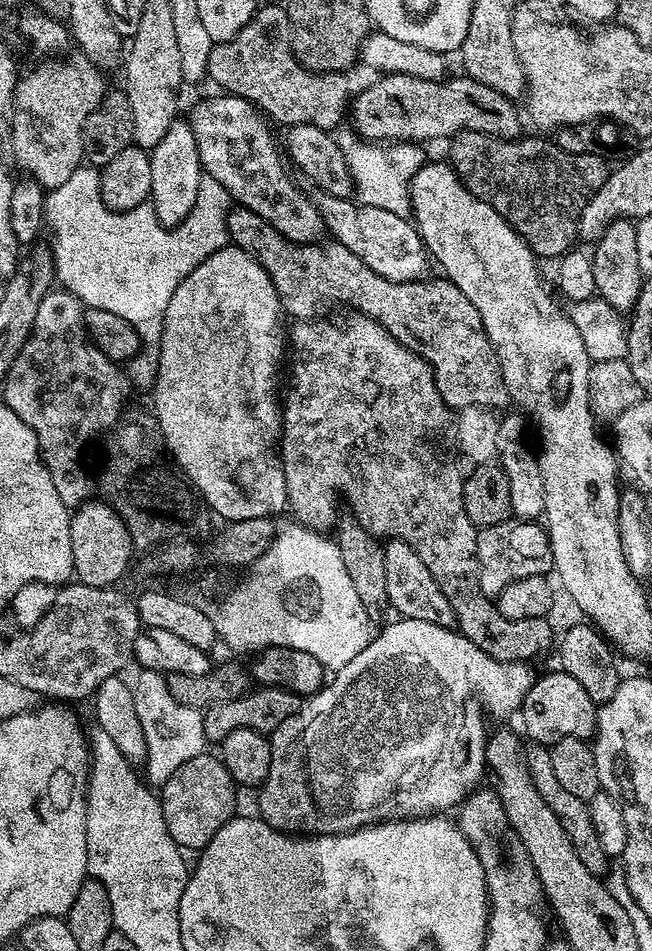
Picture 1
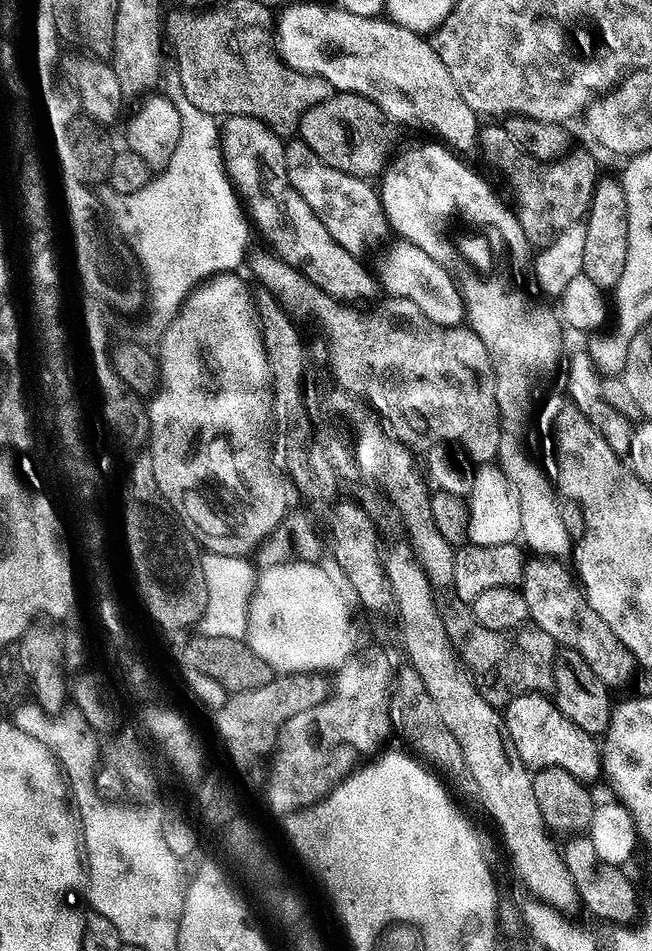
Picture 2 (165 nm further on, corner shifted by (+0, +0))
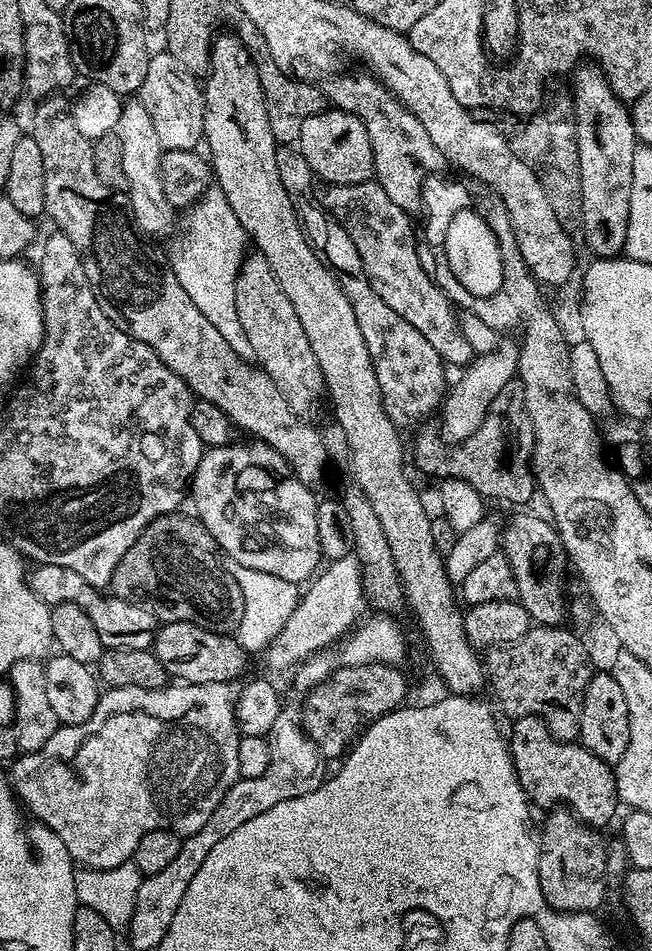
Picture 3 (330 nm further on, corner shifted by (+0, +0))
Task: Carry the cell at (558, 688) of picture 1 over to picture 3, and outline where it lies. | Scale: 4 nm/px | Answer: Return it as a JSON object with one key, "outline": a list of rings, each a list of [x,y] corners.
{"outline":[[[522,716],[515,721],[510,736],[510,755],[512,765],[516,768],[516,777],[524,788],[524,794],[533,805],[548,804],[547,806],[560,806],[567,802],[589,825],[601,826],[618,809],[616,794],[616,773],[613,765],[599,760],[591,750],[579,742],[559,740],[547,723],[539,716]]]}

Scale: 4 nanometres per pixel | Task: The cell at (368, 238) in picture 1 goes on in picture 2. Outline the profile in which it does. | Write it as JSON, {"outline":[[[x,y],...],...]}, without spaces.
{"outline":[[[407,245],[398,249],[386,262],[386,268],[390,272],[381,274],[380,284],[386,288],[388,296],[393,299],[409,299],[426,314],[426,318],[436,322],[443,328],[461,327],[466,320],[467,310],[464,298],[460,294],[460,288],[445,267],[431,258],[430,254],[423,253],[417,247]]]}

